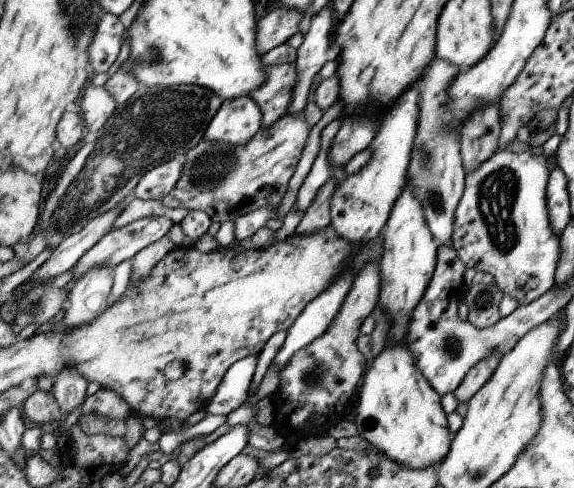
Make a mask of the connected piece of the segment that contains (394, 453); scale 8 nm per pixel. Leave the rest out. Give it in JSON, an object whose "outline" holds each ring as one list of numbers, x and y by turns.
{"outline":[[405,343,385,345,365,374,358,394,358,410,354,419,358,438,375,446,399,466,412,470,429,469,445,459,452,442,441,398,416,368,414,357]]}

